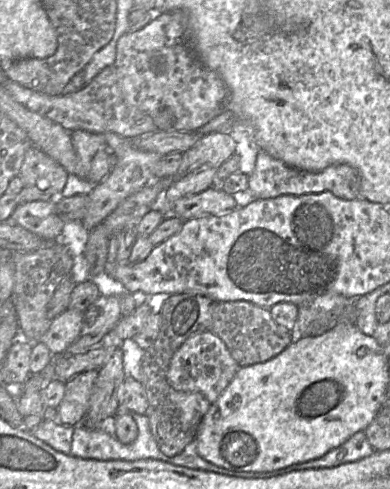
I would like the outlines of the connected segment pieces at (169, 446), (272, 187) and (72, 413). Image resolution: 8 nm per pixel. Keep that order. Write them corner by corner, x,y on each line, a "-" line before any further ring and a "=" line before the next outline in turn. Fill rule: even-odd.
196,293
168,296
160,311
159,334
143,355
140,383
146,391
149,404
145,415
160,450
169,457
180,454
196,438
200,423
210,407
210,402
199,392
175,390
167,380
167,372
174,353
189,337
211,331
213,304
212,299
=
262,150
259,151
255,168
248,178
248,191
255,200
322,192
330,192
344,200
355,200
360,197
360,186
359,171
348,164
333,164
319,172
307,172
293,168
=
98,370
82,372
65,382
65,394
56,408
57,421
65,426
83,424

